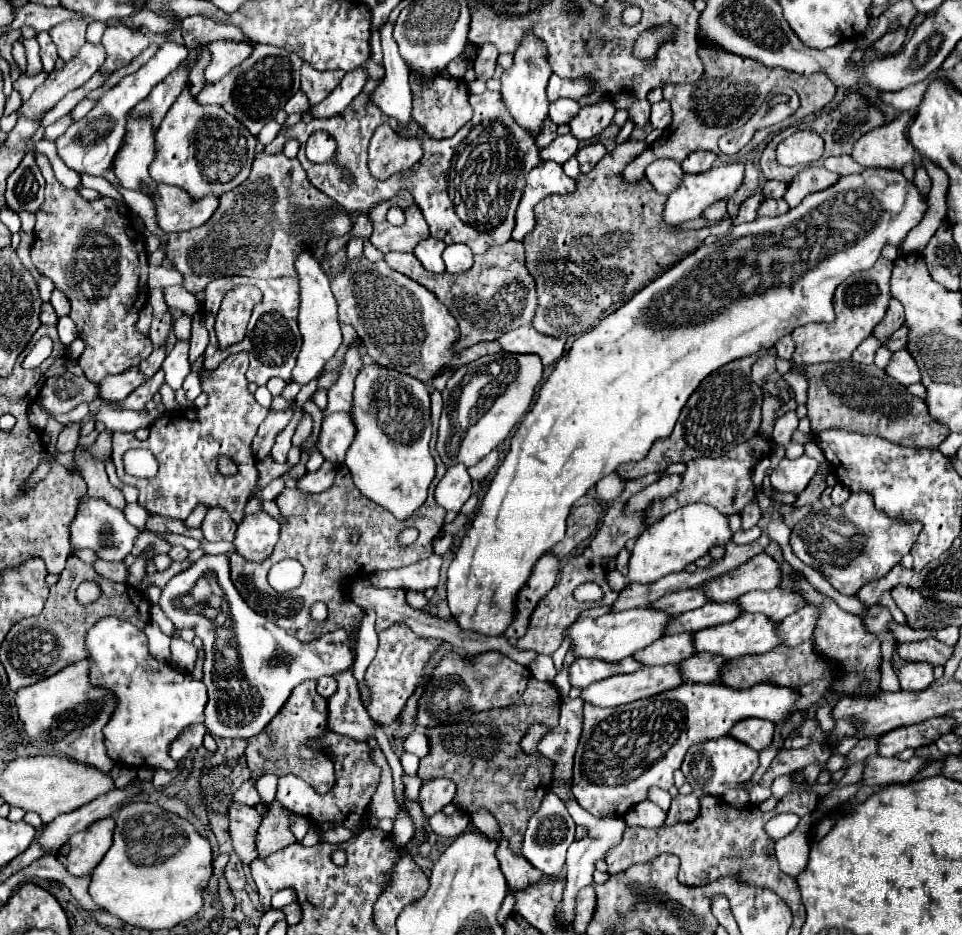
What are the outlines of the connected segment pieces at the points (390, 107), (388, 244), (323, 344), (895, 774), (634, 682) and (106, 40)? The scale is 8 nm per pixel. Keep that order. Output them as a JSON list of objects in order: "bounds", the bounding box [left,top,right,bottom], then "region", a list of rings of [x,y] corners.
[{"bounds":[373,22,411,126],"region":[[[385,22],[379,28],[381,46],[385,54],[385,80],[373,90],[373,102],[387,114],[397,118],[403,126],[411,122],[411,88],[409,66],[399,56],[397,42],[393,40],[395,22]]]},{"bounds":[369,204,429,254],"region":[[[411,204],[409,208],[405,208],[405,216],[407,220],[403,226],[393,226],[387,220],[381,224],[373,224],[373,234],[369,236],[369,240],[377,250],[381,250],[383,254],[393,250],[413,252],[413,244],[429,236],[429,226],[417,204]]]},{"bounds":[293,252,343,384],"region":[[[303,252],[297,258],[297,272],[301,284],[301,308],[299,308],[299,330],[303,336],[303,346],[297,358],[297,366],[293,370],[293,382],[307,384],[309,380],[317,378],[325,366],[325,362],[337,352],[343,342],[339,318],[337,318],[337,302],[329,286],[329,278],[323,276],[319,262],[313,258],[311,252]]]},{"bounds":[861,756,925,786],"region":[[[871,756],[865,762],[861,784],[865,786],[877,786],[877,784],[893,784],[893,782],[909,782],[921,768],[925,766],[925,760],[911,758],[909,762],[903,762],[899,758],[881,758]]]},{"bounds":[581,664,681,708],"region":[[[675,664],[667,666],[645,666],[633,674],[619,674],[605,678],[589,688],[581,690],[581,700],[599,708],[613,708],[635,702],[639,698],[655,696],[681,684],[681,676]]]},{"bounds":[101,24,183,72],"region":[[[123,24],[107,28],[103,34],[103,46],[105,46],[107,58],[101,66],[101,72],[115,72],[115,70],[127,66],[149,44],[163,44],[165,40],[177,40],[179,44],[183,44],[181,30],[173,30],[171,34],[159,36],[159,34],[147,32],[147,28],[143,28],[141,32],[133,32],[131,28],[127,28]]]}]

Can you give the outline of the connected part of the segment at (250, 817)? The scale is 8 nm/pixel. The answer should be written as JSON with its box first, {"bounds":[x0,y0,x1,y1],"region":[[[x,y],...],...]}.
{"bounds":[227,800,261,866],"region":[[[233,800],[227,806],[227,816],[229,816],[229,834],[233,840],[233,850],[237,852],[241,862],[249,866],[257,858],[255,834],[261,824],[261,816],[253,806],[239,804]]]}

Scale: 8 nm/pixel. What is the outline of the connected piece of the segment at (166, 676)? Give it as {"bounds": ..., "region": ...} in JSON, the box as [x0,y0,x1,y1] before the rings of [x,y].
{"bounds":[85,616,207,772],"region":[[[105,616],[97,620],[85,634],[85,650],[87,660],[91,662],[89,680],[97,688],[107,688],[115,694],[117,706],[111,714],[111,720],[103,728],[105,734],[105,748],[107,756],[115,762],[125,762],[123,766],[149,766],[149,768],[163,768],[173,772],[177,762],[169,756],[169,744],[191,724],[201,724],[205,720],[205,704],[207,704],[207,690],[203,682],[197,682],[189,672],[179,672],[169,662],[159,662],[149,654],[147,636],[135,624],[119,620],[115,616]]]}

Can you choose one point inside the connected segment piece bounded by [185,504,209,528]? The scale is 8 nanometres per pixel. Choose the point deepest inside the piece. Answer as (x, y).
(196, 517)

